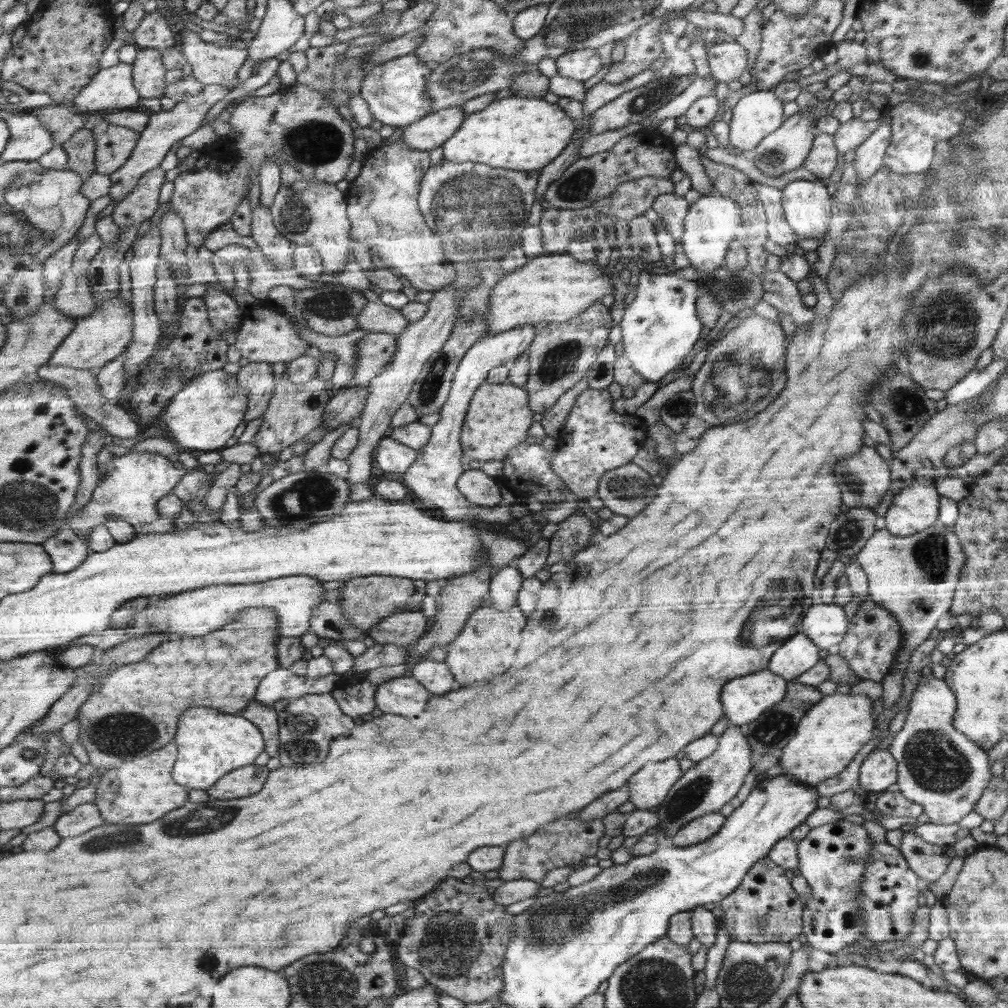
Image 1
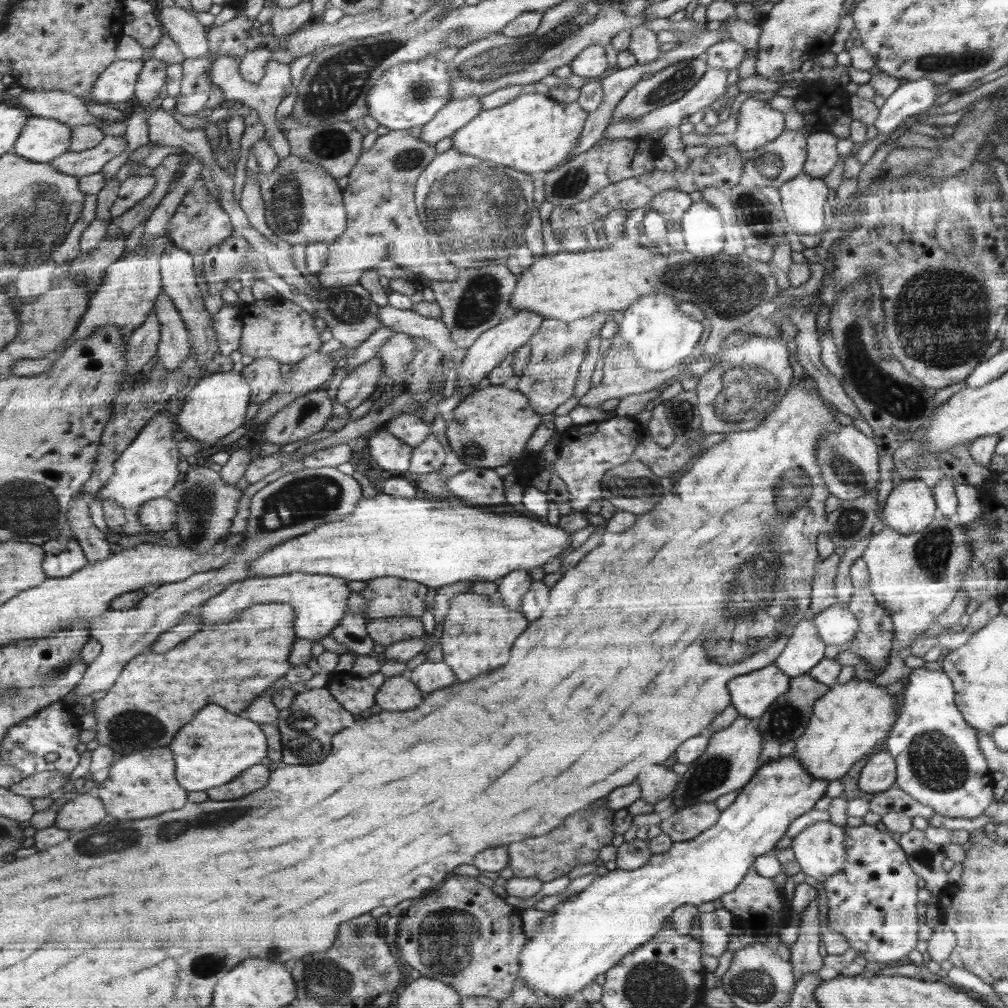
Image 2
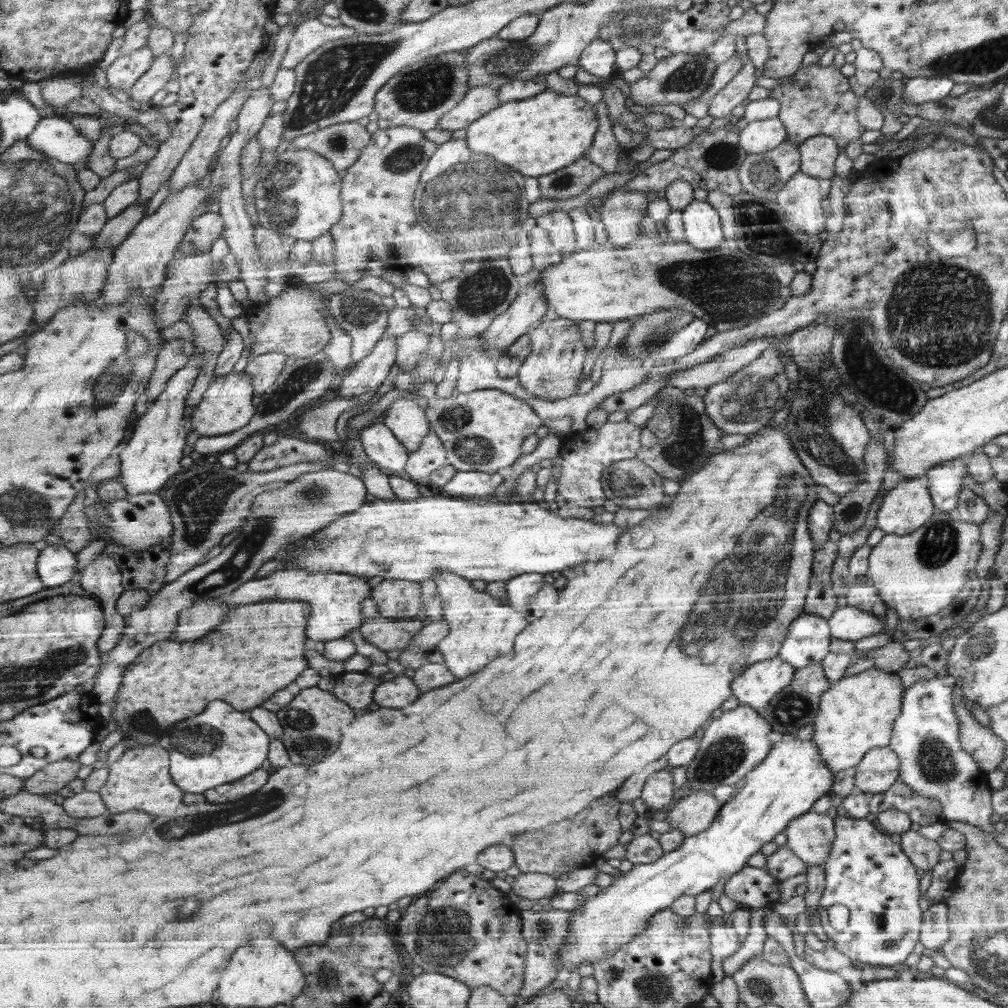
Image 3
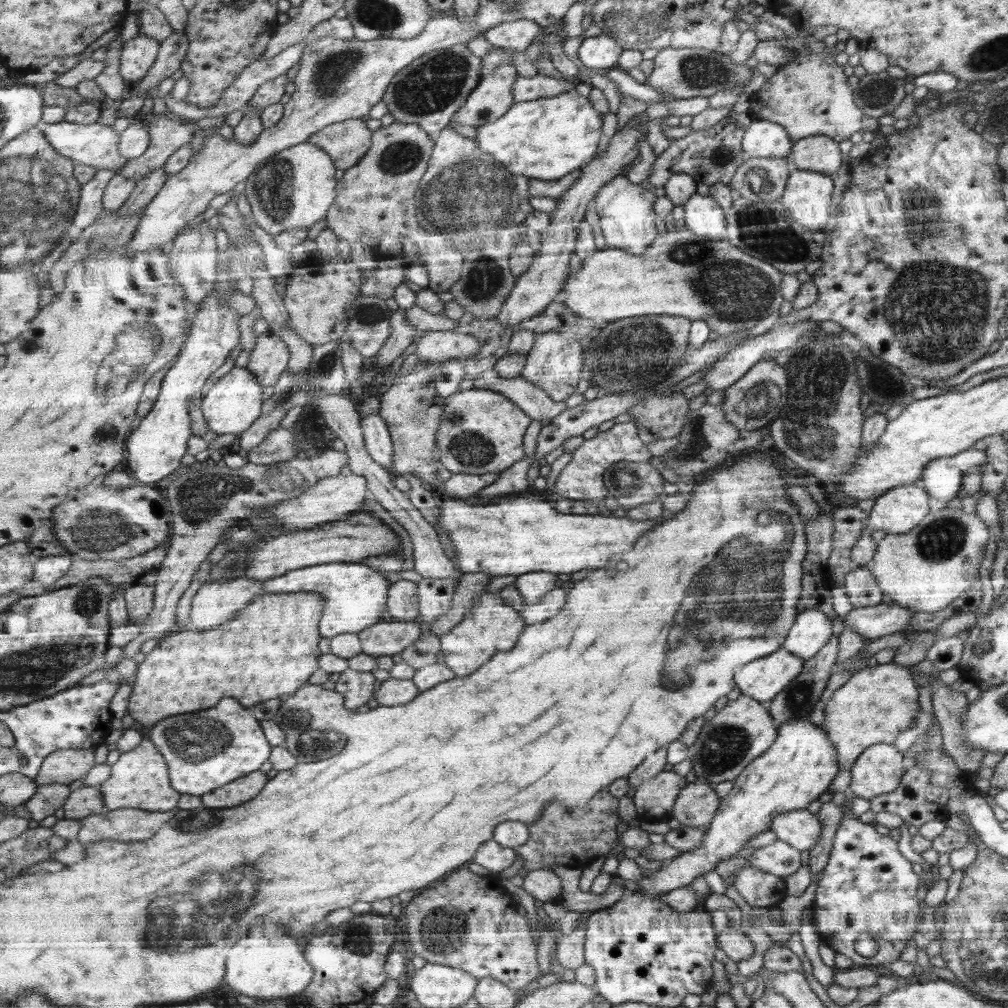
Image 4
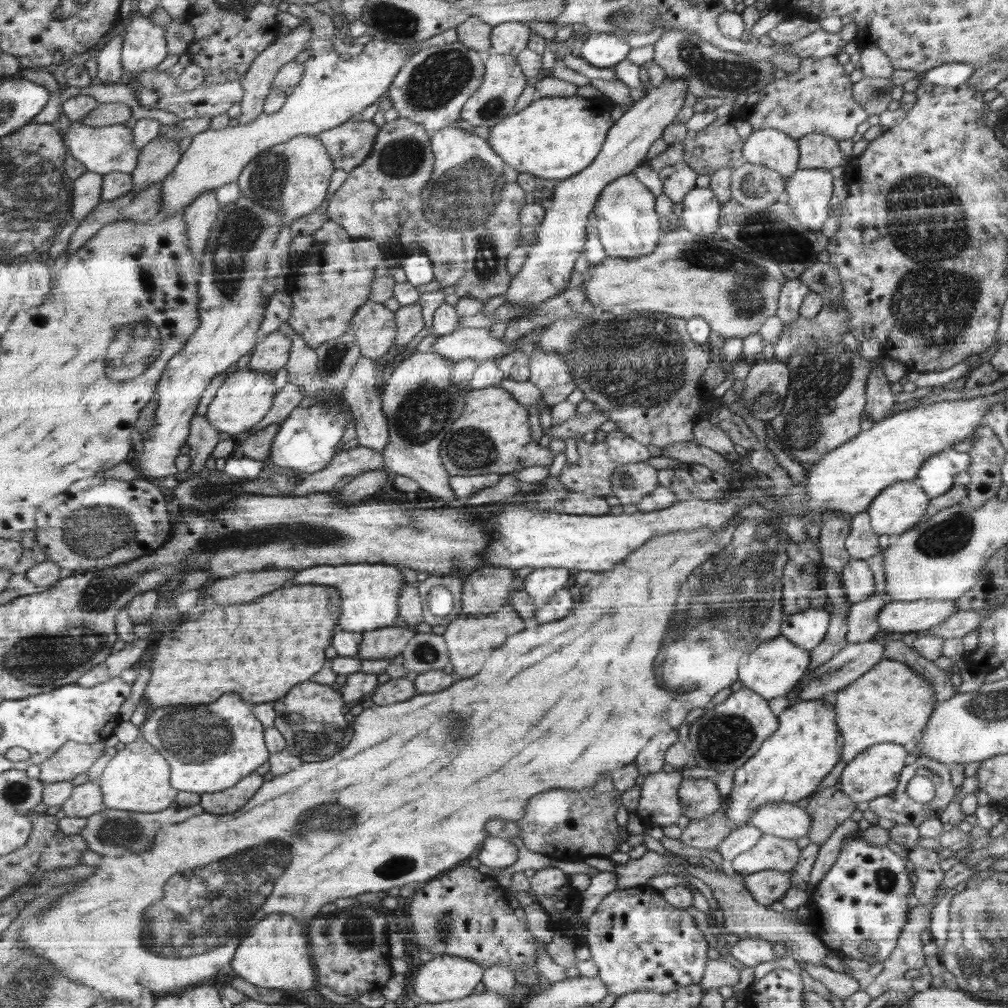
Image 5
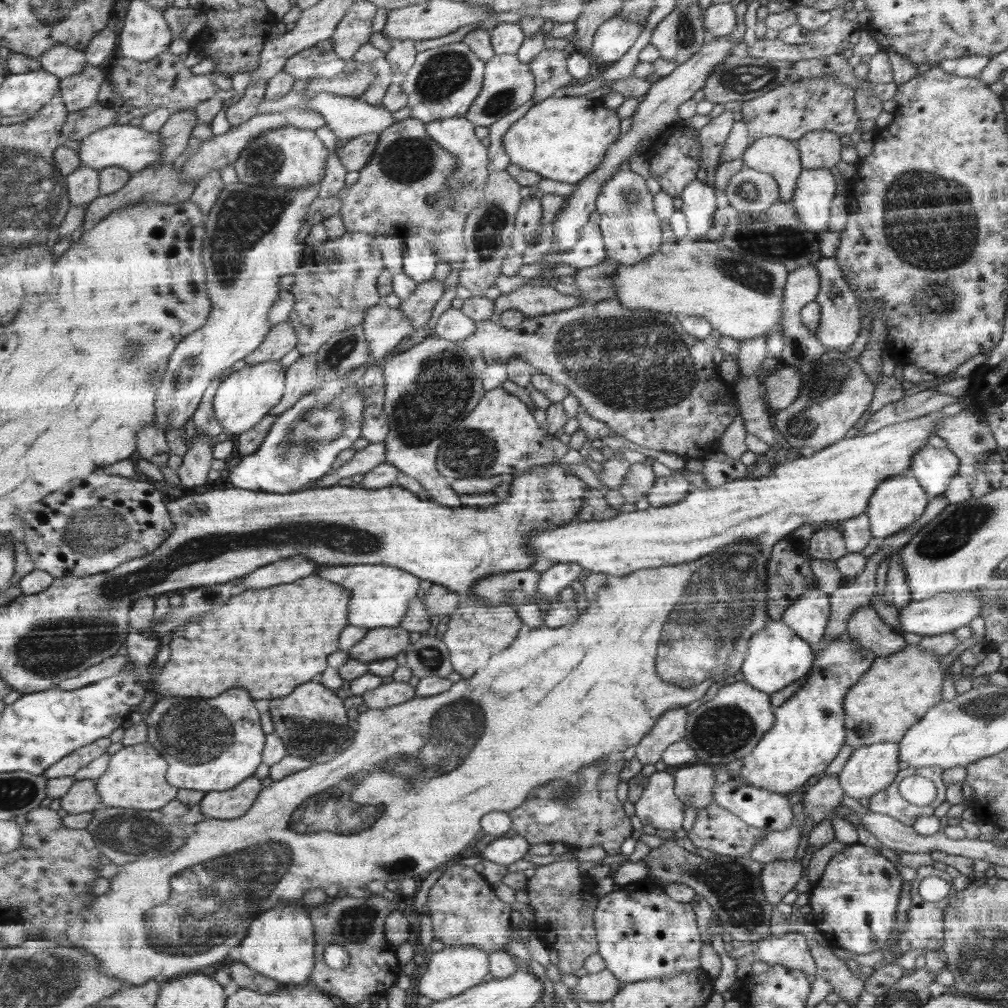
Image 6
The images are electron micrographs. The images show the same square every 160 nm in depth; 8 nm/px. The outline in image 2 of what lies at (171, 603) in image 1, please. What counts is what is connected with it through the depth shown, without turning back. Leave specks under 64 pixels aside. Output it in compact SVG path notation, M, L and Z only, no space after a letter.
M293 572L290 576L252 576L234 582L221 594L201 604L197 610L203 624L222 624L222 622L233 621L236 618L236 612L253 607L256 603L288 603L295 610L296 635L315 642L324 636L329 636L332 629L336 628L340 620L344 618L351 592L346 583L347 580L340 577L303 572Z

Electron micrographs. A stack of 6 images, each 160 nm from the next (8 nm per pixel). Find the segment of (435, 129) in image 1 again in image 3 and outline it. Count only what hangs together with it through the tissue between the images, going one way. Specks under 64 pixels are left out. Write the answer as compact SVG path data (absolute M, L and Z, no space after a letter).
M484 85L470 89L465 98L439 120L438 130L453 132L469 127L481 116L489 114L490 111L501 106L499 89Z

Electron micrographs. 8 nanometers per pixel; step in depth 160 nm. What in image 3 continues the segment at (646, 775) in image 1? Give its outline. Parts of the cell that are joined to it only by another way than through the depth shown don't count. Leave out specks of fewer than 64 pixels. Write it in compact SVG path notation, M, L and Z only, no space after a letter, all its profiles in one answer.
M664 769L651 774L646 779L639 797L650 809L659 812L661 808L672 802L672 796L674 796L674 780L670 771Z

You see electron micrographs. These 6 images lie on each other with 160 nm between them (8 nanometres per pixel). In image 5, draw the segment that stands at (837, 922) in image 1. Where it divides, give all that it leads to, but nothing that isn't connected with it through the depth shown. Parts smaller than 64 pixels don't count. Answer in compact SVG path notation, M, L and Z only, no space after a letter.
M773 802L757 806L749 822L763 833L794 839L808 835L812 817L805 809L789 802Z

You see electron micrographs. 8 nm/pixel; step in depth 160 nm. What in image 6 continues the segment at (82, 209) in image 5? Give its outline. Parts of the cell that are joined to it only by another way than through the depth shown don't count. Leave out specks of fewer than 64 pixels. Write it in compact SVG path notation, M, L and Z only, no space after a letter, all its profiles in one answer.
M83 162L67 181L71 205L90 206L101 198L101 170Z

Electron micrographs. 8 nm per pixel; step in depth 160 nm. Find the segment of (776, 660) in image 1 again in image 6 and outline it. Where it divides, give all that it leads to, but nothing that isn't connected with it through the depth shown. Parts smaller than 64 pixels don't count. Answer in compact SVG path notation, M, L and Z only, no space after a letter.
M816 587L801 594L786 610L781 621L790 625L802 640L812 646L820 644L828 627L830 602L828 594Z

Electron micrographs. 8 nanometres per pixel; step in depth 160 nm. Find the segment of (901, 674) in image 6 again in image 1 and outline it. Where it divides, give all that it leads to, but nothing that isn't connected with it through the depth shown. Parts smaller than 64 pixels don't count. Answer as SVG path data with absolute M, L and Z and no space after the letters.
M832 693L811 706L799 722L796 734L781 750L778 773L793 776L802 783L815 786L840 774L853 760L864 744L872 738L874 718L872 702L866 694Z

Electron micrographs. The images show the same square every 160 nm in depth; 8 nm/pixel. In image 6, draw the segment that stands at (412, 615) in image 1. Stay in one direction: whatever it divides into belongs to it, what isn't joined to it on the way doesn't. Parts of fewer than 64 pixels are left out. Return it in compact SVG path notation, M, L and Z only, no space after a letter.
M380 627L369 629L366 636L349 650L349 658L365 663L380 659L394 658L410 644L408 631L398 627Z

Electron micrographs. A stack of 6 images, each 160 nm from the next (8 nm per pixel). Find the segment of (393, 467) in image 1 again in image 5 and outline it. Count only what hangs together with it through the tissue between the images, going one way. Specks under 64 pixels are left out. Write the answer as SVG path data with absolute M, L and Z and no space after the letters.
M361 356L354 365L350 378L339 397L344 400L353 418L356 419L354 426L356 426L356 434L358 434L356 440L358 440L359 445L382 452L388 443L389 431L386 418L381 410L381 390L376 388L376 378L378 378L376 372L375 361Z

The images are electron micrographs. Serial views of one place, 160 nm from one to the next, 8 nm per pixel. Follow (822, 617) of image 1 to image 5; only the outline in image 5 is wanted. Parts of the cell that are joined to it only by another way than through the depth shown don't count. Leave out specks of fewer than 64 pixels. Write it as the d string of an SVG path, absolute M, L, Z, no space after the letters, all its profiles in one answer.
M893 600L878 613L877 623L882 632L924 632L939 626L958 611L959 606L955 600Z

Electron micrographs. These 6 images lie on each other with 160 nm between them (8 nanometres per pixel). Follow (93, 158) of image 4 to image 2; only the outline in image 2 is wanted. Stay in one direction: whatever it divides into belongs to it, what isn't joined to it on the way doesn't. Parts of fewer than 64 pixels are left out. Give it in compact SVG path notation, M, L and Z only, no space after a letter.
M32 116L16 143L14 153L30 161L50 163L71 151L73 129L58 119Z

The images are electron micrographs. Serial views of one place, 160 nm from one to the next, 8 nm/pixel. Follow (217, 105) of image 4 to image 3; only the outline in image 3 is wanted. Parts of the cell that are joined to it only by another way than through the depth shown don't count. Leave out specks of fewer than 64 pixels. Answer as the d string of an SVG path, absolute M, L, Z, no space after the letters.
M316 17L298 23L295 33L286 44L286 52L281 60L282 69L294 69L304 58L331 40L357 35L355 28L345 24L326 26Z

